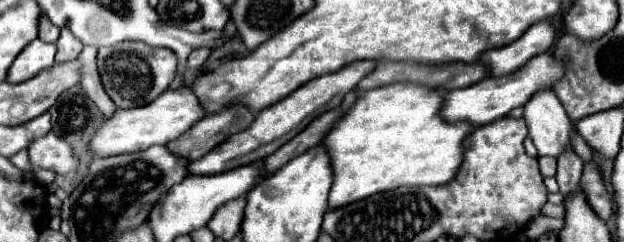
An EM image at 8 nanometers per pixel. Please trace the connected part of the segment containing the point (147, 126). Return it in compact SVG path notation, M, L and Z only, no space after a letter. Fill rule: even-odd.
M180 86L176 90L166 90L162 96L158 96L152 104L132 108L132 110L116 110L116 114L110 120L104 120L98 132L92 136L90 150L102 158L116 156L116 154L130 154L146 150L154 144L166 146L168 142L182 136L188 128L192 128L198 120L206 116L202 104L198 102L192 88Z

